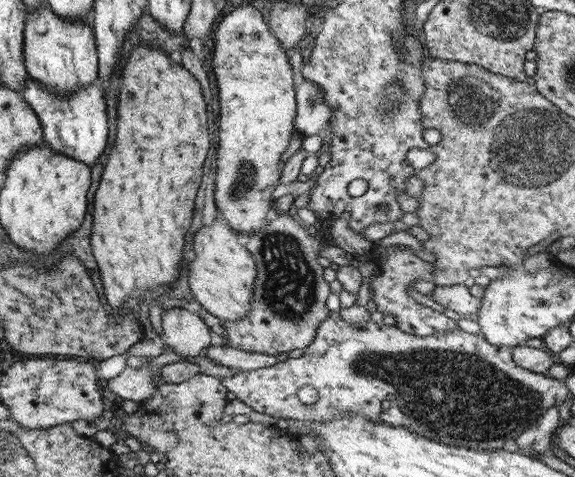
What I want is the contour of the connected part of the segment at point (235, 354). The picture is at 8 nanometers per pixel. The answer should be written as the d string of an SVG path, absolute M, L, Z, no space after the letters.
M213 343L211 347L205 349L207 351L207 359L211 359L213 363L227 367L227 369L235 369L235 371L257 371L257 369L269 369L273 365L277 365L277 357L269 357L263 353L249 353L249 351L241 351L241 349L233 349L233 347L223 347L221 343Z

